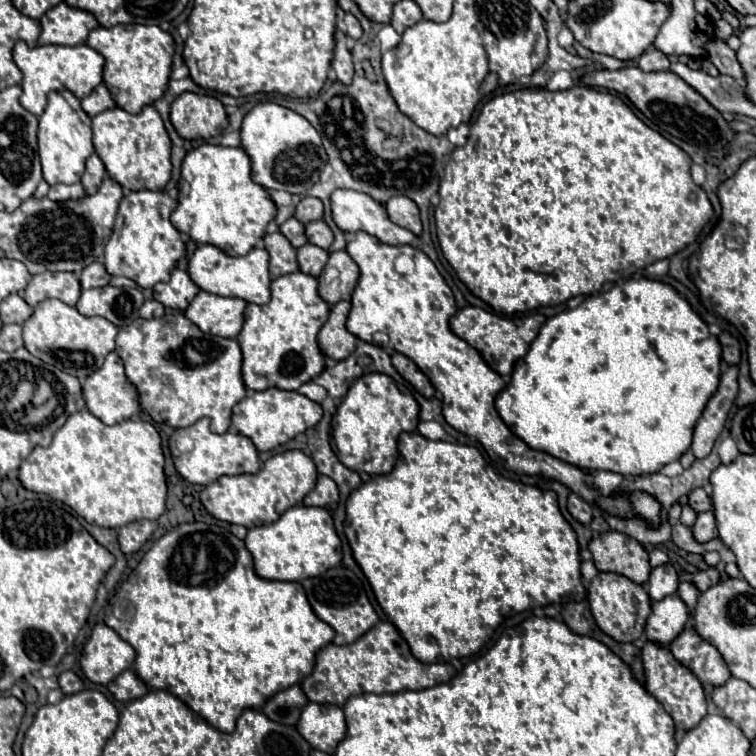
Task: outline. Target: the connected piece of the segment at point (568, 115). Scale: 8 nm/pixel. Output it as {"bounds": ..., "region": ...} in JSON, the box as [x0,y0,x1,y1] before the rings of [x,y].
{"bounds":[435,87,713,315],"region":[[[543,87],[519,89],[503,93],[487,101],[471,125],[471,135],[463,147],[457,147],[451,153],[451,159],[445,167],[445,181],[439,187],[439,205],[435,207],[435,225],[441,251],[451,267],[457,271],[459,279],[485,303],[489,303],[497,313],[513,315],[525,313],[537,307],[549,307],[565,303],[575,295],[597,293],[605,283],[615,281],[617,277],[631,277],[635,271],[645,269],[647,265],[671,257],[677,251],[685,249],[697,239],[705,223],[713,215],[713,205],[707,199],[705,191],[691,179],[691,159],[689,155],[667,141],[663,135],[647,127],[633,109],[617,95],[599,91],[593,87],[571,87],[565,91],[549,91]]]}

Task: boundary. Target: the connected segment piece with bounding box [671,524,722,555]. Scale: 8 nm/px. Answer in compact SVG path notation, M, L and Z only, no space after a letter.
M683 524L672 527L671 539L676 546L693 554L703 555L706 552L718 551L722 548L722 543L718 537L707 543L694 541L691 528Z

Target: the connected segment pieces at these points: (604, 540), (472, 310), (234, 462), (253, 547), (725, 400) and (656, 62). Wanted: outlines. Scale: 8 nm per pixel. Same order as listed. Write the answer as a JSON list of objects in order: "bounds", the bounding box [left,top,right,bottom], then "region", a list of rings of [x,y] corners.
[{"bounds":[589,531,651,583],"region":[[[605,531],[591,539],[589,551],[599,571],[615,571],[635,583],[645,583],[651,573],[649,557],[643,545],[623,533]]]},{"bounds":[451,307,545,375],"region":[[[465,307],[451,319],[451,329],[455,335],[473,345],[483,355],[483,359],[489,363],[491,369],[495,369],[499,375],[509,375],[515,363],[527,353],[529,345],[533,343],[533,337],[537,337],[537,329],[541,329],[543,323],[545,317],[541,313],[529,313],[523,317],[519,315],[501,317],[481,307]]]},{"bounds":[171,419,259,485],"region":[[[199,419],[195,425],[189,427],[189,437],[195,441],[193,451],[189,453],[177,453],[175,443],[171,441],[173,461],[177,471],[195,485],[207,485],[217,481],[223,475],[239,475],[239,473],[257,473],[259,471],[259,451],[253,445],[253,441],[237,431],[227,431],[223,435],[217,435],[209,429],[209,419]]]},{"bounds":[245,505,341,581],"region":[[[295,505],[287,509],[275,523],[249,529],[245,545],[255,559],[255,571],[263,579],[303,581],[317,577],[341,563],[341,539],[335,533],[333,517],[323,507]]]},{"bounds":[691,365,739,459],"region":[[[725,365],[717,393],[711,397],[701,419],[695,425],[691,451],[697,459],[703,459],[711,453],[715,439],[719,437],[719,433],[725,427],[725,421],[729,417],[729,411],[733,407],[733,401],[737,397],[737,389],[739,389],[737,375],[739,375],[737,365]]]},{"bounds":[637,47,669,71],"region":[[[649,47],[637,61],[637,65],[643,69],[643,71],[667,71],[669,69],[669,59],[665,53],[661,53],[659,49],[655,47]]]}]

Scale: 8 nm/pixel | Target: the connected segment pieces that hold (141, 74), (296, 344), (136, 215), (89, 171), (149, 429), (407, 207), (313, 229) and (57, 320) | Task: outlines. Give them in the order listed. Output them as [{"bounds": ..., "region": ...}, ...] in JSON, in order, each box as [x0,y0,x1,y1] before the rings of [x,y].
[{"bounds":[87,25,175,113],"region":[[[115,25],[115,27],[97,27],[89,33],[87,45],[99,51],[105,57],[103,81],[109,85],[117,107],[127,113],[141,113],[145,105],[153,105],[159,97],[165,95],[171,75],[171,63],[175,55],[175,41],[171,33],[165,33],[157,25]]]},{"bounds":[237,271,329,391],"region":[[[295,271],[281,275],[271,283],[271,301],[267,305],[247,305],[245,325],[237,337],[243,351],[243,381],[253,391],[263,391],[269,387],[297,391],[303,383],[313,381],[325,369],[325,355],[317,345],[317,333],[329,317],[329,303],[319,295],[319,281],[307,273]]]},{"bounds":[103,191,185,289],"region":[[[131,191],[123,197],[115,219],[113,235],[107,241],[103,263],[111,275],[123,275],[133,279],[141,289],[149,289],[155,283],[169,281],[177,261],[185,257],[185,243],[181,233],[171,225],[169,217],[175,211],[177,201],[165,191]]]},{"bounds":[81,155,107,195],"region":[[[91,155],[89,161],[87,161],[85,175],[83,175],[83,179],[81,179],[81,183],[83,183],[85,191],[87,191],[87,195],[97,193],[97,189],[99,189],[99,185],[101,185],[101,181],[103,181],[105,175],[107,175],[107,171],[105,171],[103,161],[101,161],[97,155]]]},{"bounds":[19,411,167,527],"region":[[[79,411],[67,419],[67,423],[55,433],[49,447],[35,447],[21,463],[19,481],[25,489],[45,493],[57,501],[63,501],[77,511],[87,523],[99,527],[123,527],[139,519],[159,519],[165,513],[167,481],[165,481],[165,455],[157,429],[143,419],[127,419],[117,425],[105,425],[93,413]]]},{"bounds":[387,197,421,235],"region":[[[391,197],[387,203],[387,215],[393,223],[399,227],[405,227],[413,231],[415,235],[421,235],[421,219],[419,219],[419,207],[409,197]]]},{"bounds":[305,221,333,249],"region":[[[311,221],[305,225],[307,229],[307,237],[309,237],[309,243],[313,245],[319,245],[323,249],[329,249],[331,243],[333,243],[333,231],[329,229],[329,225],[325,221]]]},{"bounds":[23,299,117,381],"region":[[[45,299],[35,307],[33,317],[23,323],[23,341],[25,349],[39,357],[45,363],[59,367],[61,371],[75,375],[79,381],[85,381],[91,373],[95,373],[109,351],[115,349],[117,327],[105,317],[85,317],[75,307],[59,301]]]}]

